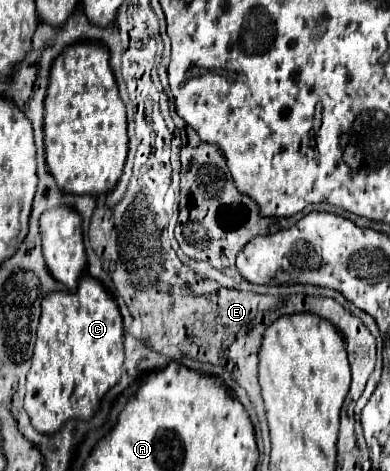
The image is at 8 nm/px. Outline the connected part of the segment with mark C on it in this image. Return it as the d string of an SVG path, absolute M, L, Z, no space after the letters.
M90 274L80 278L76 292L54 292L42 300L42 316L38 324L38 338L32 354L32 366L26 382L24 410L32 426L40 434L58 432L72 418L90 418L98 410L100 398L120 380L124 348L122 314L110 292Z

